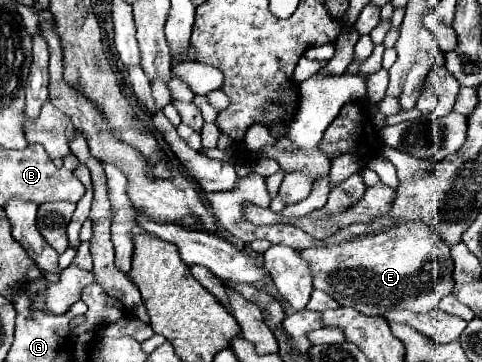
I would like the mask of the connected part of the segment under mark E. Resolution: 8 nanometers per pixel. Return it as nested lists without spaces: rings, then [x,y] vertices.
[[[401,222],[393,230],[359,236],[339,246],[309,248],[303,250],[303,260],[311,268],[317,290],[367,316],[383,316],[397,308],[407,308],[415,314],[429,312],[439,306],[443,296],[453,292],[455,284],[451,248],[423,222]]]

